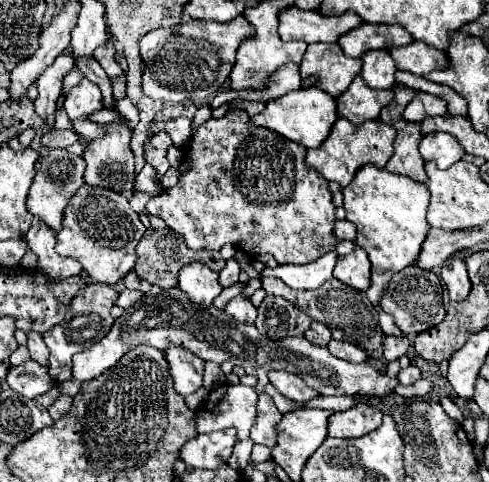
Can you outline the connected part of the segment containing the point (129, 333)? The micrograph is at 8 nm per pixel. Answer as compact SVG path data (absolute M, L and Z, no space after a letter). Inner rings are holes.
M152 286L152 294L146 294L148 302L140 304L140 308L126 310L120 318L116 318L112 330L90 350L78 352L74 356L72 374L76 380L86 382L100 376L104 370L114 366L130 348L148 344L160 350L170 348L170 344L182 344L202 360L210 360L216 364L232 362L242 366L246 374L254 374L258 378L258 386L266 386L266 374L270 370L286 370L302 376L310 388L314 388L322 396L336 394L360 394L360 396L390 396L398 384L398 378L386 380L386 374L376 372L368 364L350 364L346 360L334 358L328 348L318 348L310 344L304 336L290 336L282 340L270 340L262 336L254 324L238 322L228 316L224 310L216 306L194 306L194 302L182 292L178 286L162 290L160 286Z

